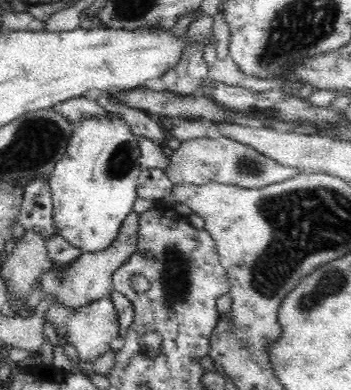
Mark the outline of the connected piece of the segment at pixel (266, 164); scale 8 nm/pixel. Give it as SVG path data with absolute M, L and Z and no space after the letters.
M222 136L217 139L204 137L182 143L172 154L165 172L175 186L178 183L204 185L216 182L243 188L259 188L293 178L302 172L302 169L286 167L263 153L258 153L249 145Z

